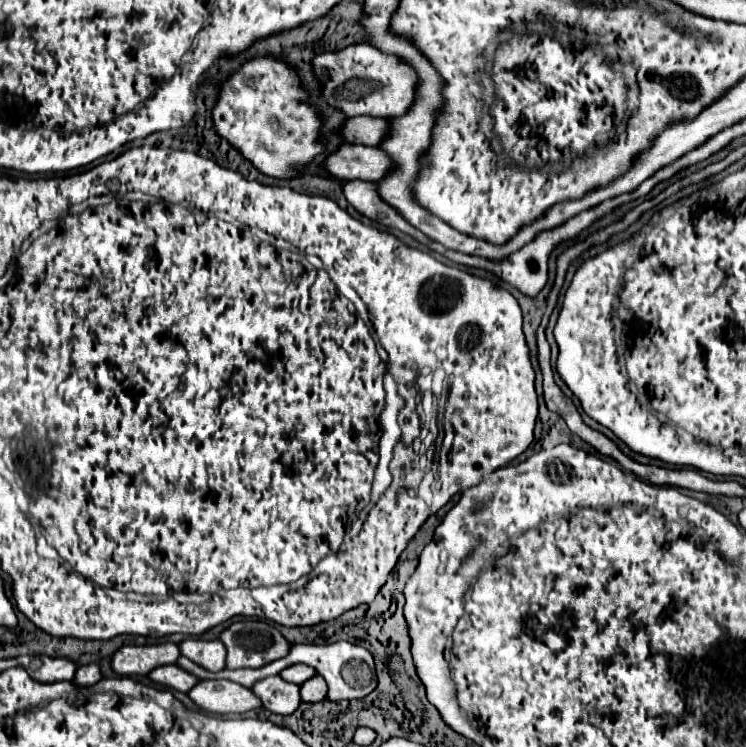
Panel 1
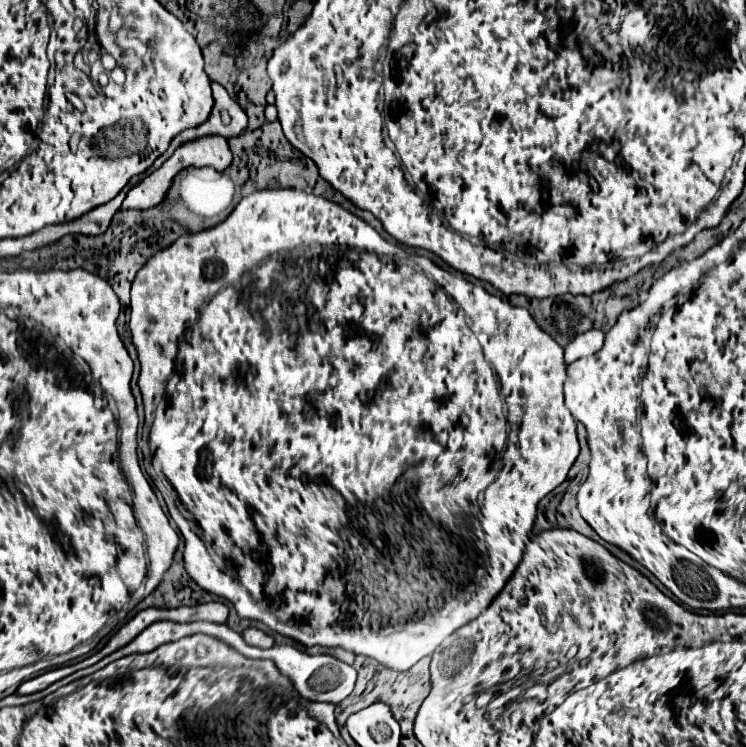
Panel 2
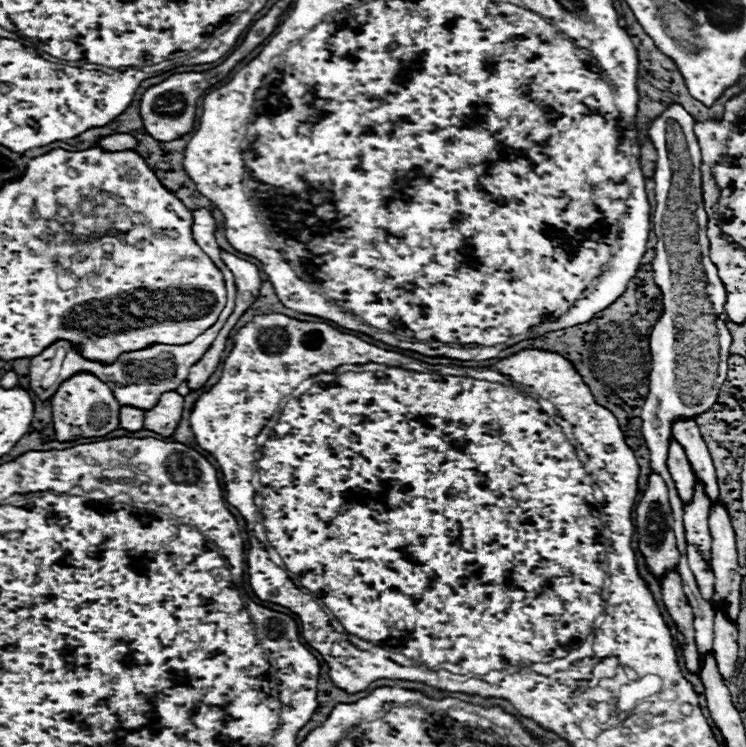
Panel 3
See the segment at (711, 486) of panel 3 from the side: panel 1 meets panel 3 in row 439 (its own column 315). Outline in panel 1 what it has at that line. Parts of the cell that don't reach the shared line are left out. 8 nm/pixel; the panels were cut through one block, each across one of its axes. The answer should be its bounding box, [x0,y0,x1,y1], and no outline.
[300,674,326,702]

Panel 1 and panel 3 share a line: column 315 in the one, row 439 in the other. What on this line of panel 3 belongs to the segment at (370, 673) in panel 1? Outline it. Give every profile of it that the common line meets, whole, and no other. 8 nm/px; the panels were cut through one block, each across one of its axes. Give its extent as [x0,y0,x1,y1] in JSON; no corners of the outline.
[642,104,730,658]

